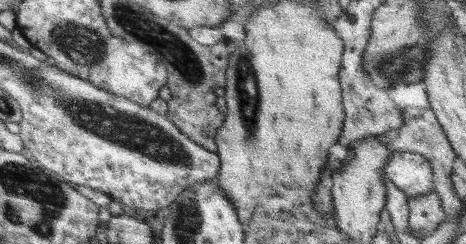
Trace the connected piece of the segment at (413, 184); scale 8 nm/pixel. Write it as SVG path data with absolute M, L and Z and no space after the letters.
M393 152L384 170L386 178L408 197L416 197L432 191L428 159L412 160L410 152Z

